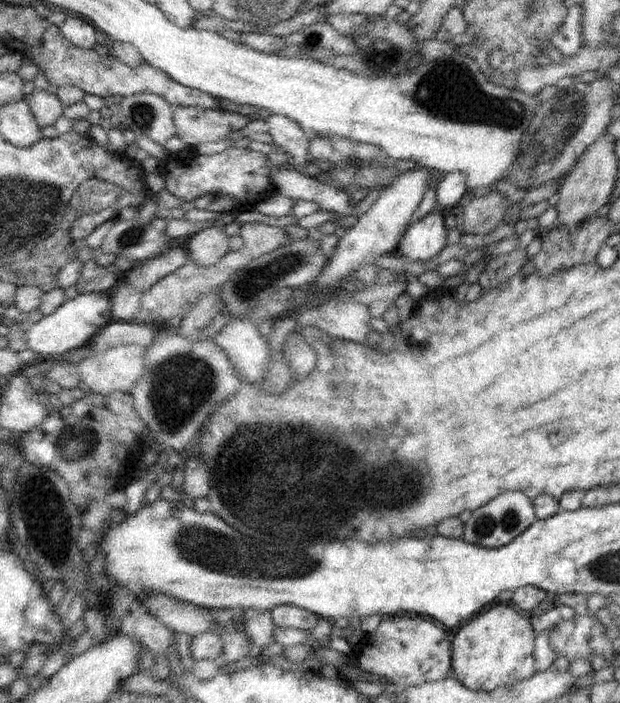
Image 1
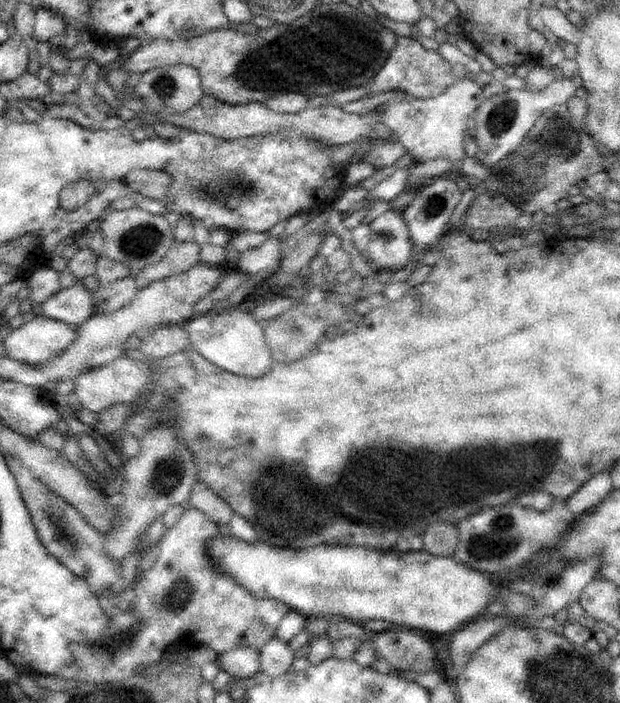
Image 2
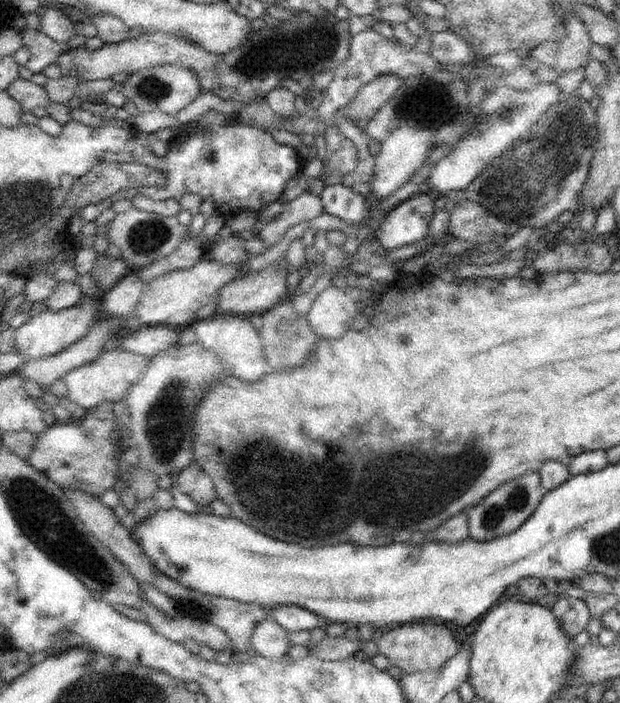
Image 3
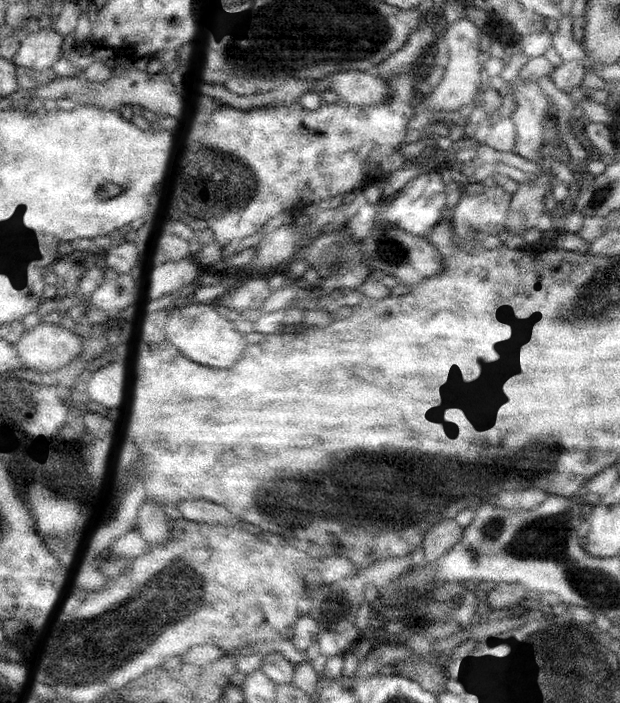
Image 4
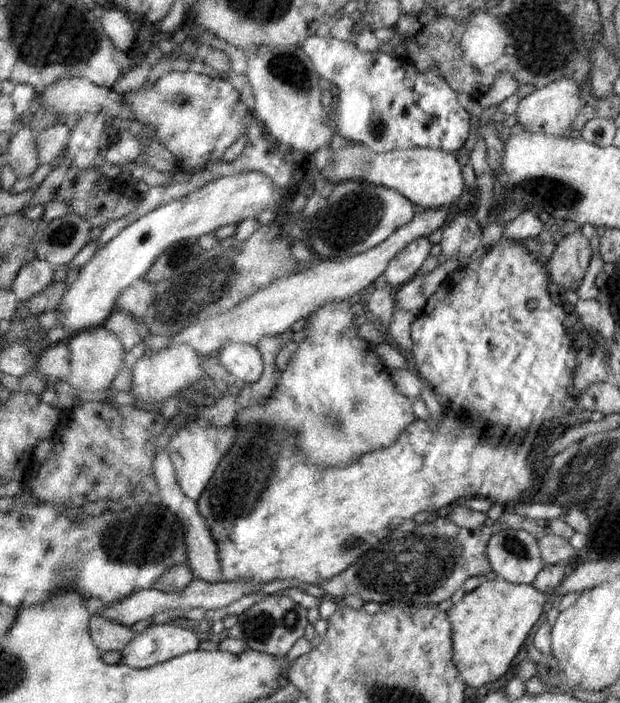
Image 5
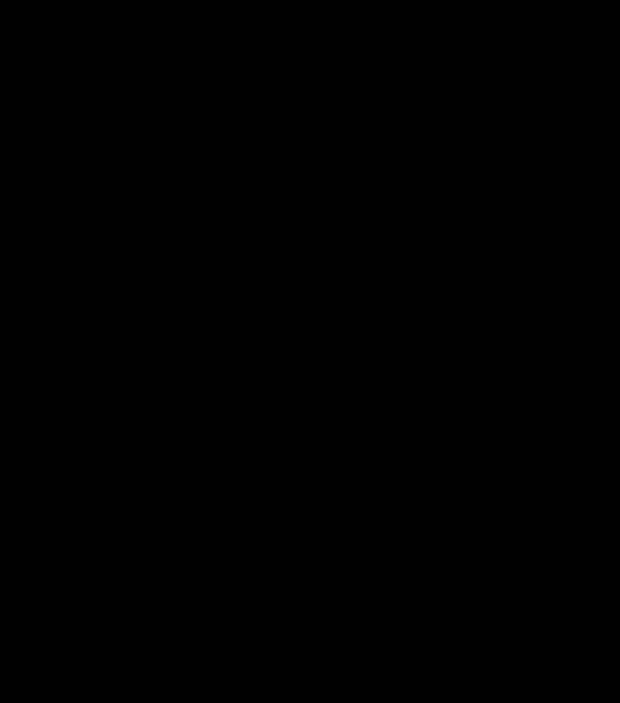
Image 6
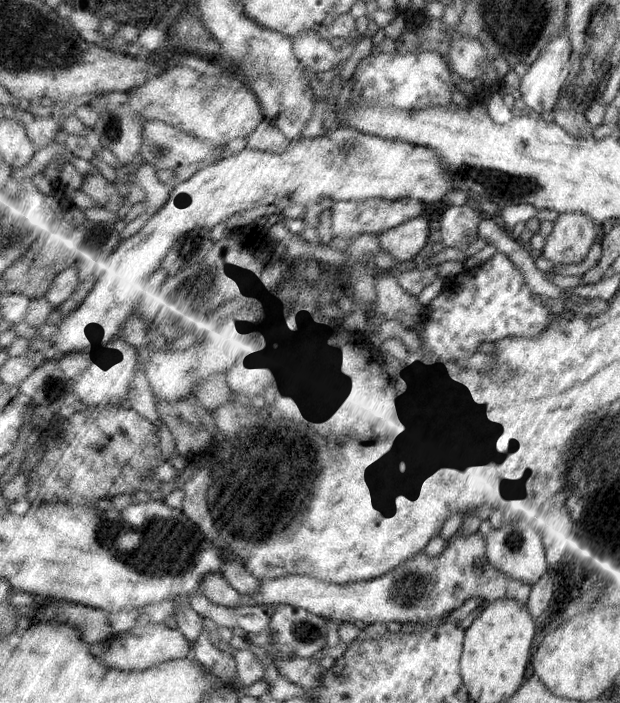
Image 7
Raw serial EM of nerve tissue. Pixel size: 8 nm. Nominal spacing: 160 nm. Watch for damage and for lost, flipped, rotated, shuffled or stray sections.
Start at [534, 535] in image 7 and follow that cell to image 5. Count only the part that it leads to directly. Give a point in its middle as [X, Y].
[516, 556]

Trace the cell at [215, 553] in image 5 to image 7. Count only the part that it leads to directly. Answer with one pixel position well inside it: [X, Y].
[217, 590]

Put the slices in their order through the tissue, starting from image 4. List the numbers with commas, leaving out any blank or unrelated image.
4, 2, 3, 1, 7, 5

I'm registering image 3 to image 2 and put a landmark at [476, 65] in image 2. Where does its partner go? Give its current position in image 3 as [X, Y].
[476, 55]

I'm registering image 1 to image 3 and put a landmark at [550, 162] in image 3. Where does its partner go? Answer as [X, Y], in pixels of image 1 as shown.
[550, 141]

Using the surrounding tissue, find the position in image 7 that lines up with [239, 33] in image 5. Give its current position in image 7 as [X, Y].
[234, 25]

